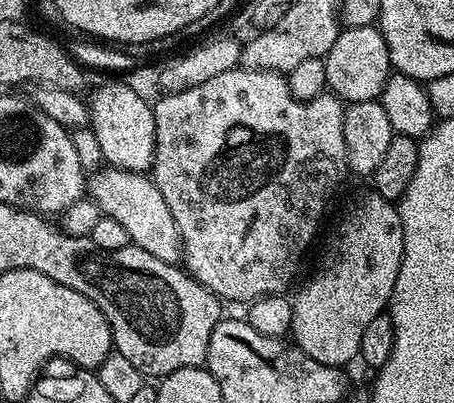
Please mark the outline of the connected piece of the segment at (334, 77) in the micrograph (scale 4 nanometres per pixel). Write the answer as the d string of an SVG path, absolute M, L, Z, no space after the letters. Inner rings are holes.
M380 26L345 27L338 30L335 45L325 54L326 88L346 104L380 100L391 68L387 43L383 41Z

